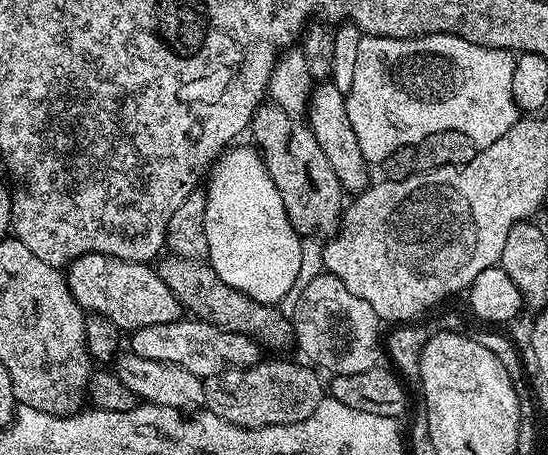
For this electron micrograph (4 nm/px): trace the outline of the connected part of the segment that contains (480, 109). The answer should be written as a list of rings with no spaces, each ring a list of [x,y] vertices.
[[[367,35],[359,41],[359,57],[355,57],[355,69],[351,77],[351,89],[345,95],[348,120],[351,121],[351,129],[358,137],[359,146],[363,151],[363,157],[369,165],[380,165],[395,149],[400,147],[412,147],[422,143],[431,133],[440,131],[458,131],[463,133],[478,149],[487,145],[495,145],[511,125],[515,125],[519,118],[517,103],[513,99],[512,77],[515,74],[517,60],[514,52],[504,51],[503,49],[491,49],[483,45],[475,45],[471,41],[463,41],[463,37],[454,35],[420,35],[417,39],[392,39],[386,35]]]

